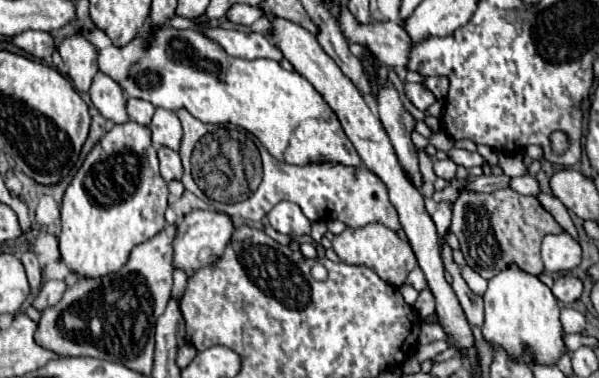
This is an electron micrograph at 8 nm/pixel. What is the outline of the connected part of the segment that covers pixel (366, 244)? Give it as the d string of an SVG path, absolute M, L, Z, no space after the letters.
M371 223L371 225L359 227L359 229L347 227L341 235L337 235L333 239L333 249L341 261L345 261L349 265L365 265L365 267L373 269L383 281L387 281L395 287L403 285L409 271L413 271L417 267L417 259L413 257L413 249L409 249L409 241L401 239L395 231L385 229L385 225L381 225L381 223Z

